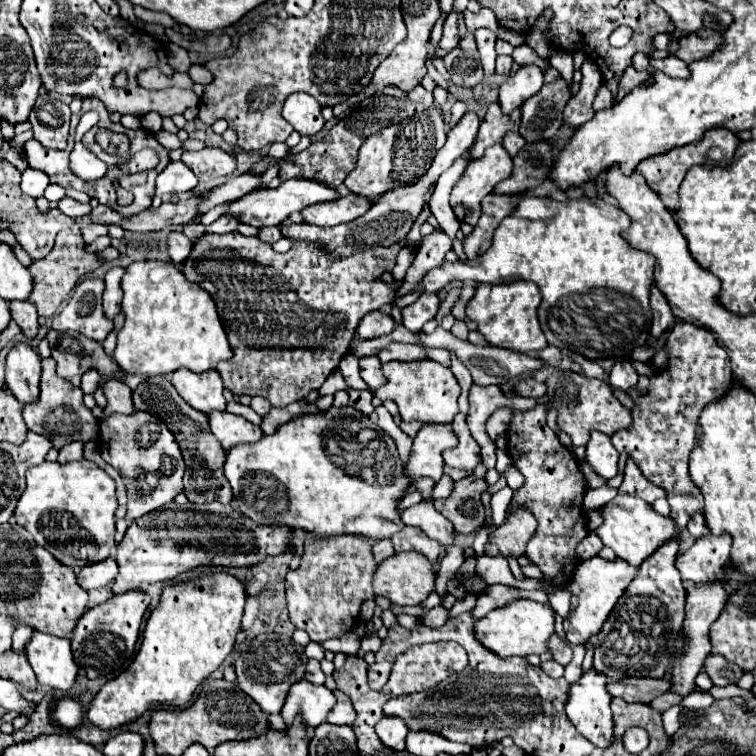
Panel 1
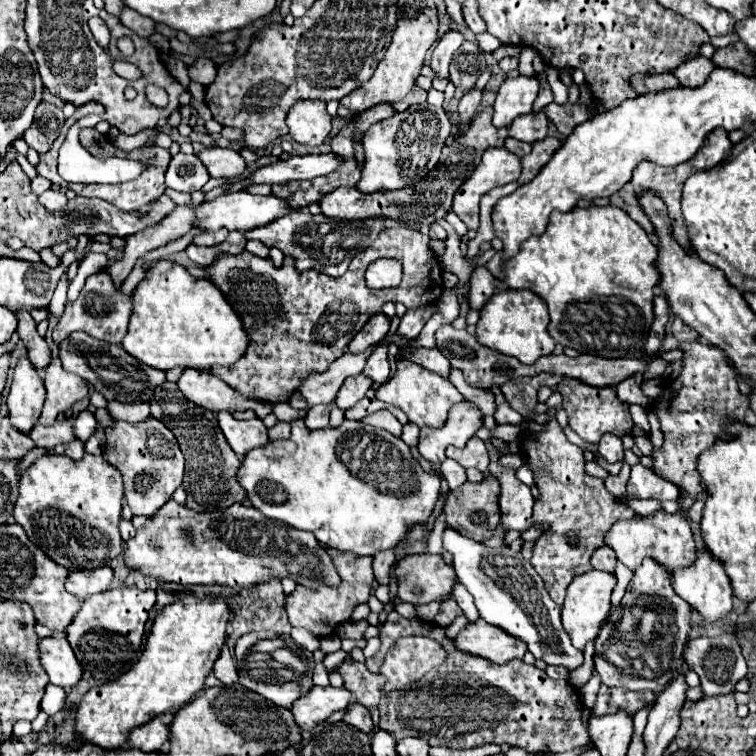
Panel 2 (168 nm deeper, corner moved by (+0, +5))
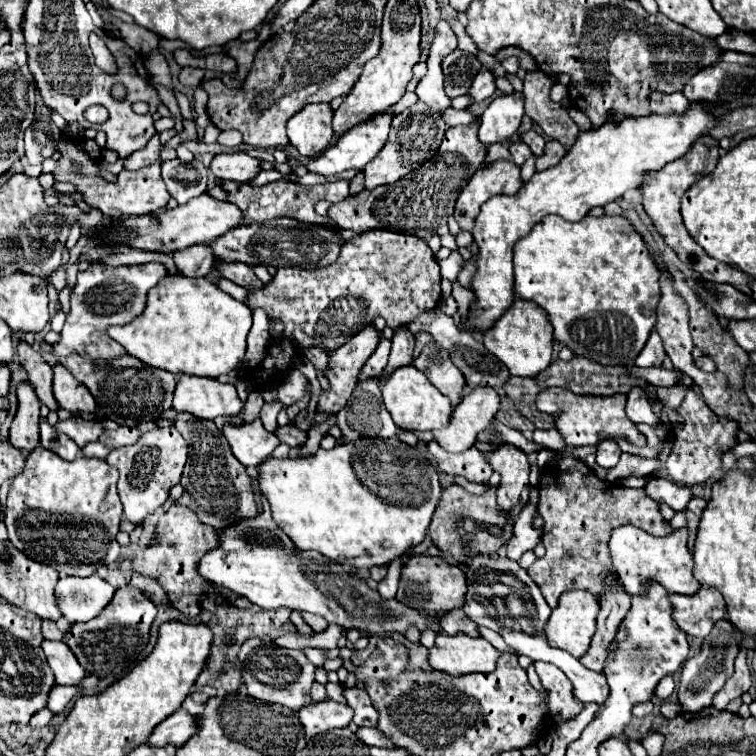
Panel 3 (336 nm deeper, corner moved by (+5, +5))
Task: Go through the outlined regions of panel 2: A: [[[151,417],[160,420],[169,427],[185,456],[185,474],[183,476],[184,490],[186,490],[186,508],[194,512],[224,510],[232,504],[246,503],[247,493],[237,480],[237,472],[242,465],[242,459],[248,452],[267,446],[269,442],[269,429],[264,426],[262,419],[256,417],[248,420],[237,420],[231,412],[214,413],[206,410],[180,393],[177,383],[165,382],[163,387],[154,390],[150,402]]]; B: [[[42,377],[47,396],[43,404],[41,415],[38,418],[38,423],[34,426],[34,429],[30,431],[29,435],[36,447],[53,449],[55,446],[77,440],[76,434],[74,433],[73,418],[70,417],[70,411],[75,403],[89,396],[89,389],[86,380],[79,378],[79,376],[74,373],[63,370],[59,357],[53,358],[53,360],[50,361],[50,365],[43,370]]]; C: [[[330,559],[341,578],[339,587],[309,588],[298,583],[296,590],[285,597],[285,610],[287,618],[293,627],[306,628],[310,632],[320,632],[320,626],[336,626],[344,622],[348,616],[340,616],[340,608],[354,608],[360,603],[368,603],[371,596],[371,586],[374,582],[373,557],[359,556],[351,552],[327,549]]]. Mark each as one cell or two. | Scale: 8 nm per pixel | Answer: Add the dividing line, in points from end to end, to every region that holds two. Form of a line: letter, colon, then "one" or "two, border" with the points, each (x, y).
A: two, border (217, 413), (218, 425), (225, 440), (241, 460)
B: two, border (70, 417), (62, 417), (51, 424), (38, 423)
C: one

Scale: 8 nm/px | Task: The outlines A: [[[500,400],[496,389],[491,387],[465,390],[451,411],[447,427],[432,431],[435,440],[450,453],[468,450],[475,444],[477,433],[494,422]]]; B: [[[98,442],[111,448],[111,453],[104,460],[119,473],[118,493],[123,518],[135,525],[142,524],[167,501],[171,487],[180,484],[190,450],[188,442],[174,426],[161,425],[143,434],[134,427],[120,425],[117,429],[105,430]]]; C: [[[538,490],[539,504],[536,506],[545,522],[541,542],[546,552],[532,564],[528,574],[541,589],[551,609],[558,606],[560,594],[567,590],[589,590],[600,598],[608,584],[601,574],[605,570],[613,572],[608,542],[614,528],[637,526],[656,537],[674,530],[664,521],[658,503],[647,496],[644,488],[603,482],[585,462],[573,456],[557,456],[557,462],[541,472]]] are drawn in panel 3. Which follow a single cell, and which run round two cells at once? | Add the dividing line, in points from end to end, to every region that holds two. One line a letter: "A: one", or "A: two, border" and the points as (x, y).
A: one
B: two, border (140, 434), (133, 443), (111, 449)
C: one

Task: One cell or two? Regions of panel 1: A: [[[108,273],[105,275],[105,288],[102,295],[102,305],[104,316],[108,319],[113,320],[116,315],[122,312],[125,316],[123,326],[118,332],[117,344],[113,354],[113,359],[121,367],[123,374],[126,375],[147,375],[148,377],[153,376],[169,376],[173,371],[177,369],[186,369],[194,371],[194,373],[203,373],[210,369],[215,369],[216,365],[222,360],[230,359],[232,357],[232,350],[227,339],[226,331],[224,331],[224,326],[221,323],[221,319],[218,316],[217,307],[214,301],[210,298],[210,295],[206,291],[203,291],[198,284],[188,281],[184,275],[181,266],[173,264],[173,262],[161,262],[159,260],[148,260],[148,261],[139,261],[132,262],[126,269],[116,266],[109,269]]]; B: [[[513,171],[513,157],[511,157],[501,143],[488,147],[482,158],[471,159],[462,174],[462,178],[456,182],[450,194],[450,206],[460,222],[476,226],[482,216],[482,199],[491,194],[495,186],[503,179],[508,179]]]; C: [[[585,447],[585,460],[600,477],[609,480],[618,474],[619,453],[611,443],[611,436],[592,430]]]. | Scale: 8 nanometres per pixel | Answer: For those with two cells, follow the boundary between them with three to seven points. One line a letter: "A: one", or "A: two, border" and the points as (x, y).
A: two, border (125, 269), (120, 279), (122, 291), (121, 311)
B: one
C: one

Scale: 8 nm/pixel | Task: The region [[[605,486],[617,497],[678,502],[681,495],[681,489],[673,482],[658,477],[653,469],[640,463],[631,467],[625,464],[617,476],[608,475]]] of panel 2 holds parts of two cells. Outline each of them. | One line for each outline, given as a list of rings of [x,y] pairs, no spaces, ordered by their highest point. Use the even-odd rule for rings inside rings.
[[[642,464],[631,466],[630,478],[627,479],[628,498],[655,499],[678,502],[681,489],[670,480],[658,477],[651,468]]]
[[[625,464],[620,470],[620,474],[608,475],[605,479],[606,489],[617,497],[625,497],[627,495],[627,479],[630,478],[631,467]]]

